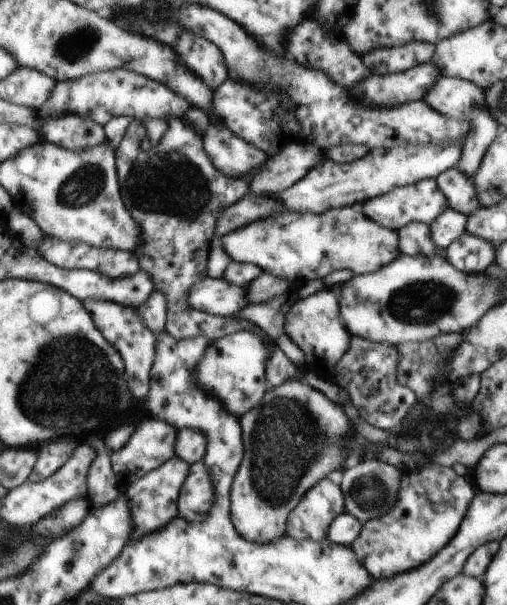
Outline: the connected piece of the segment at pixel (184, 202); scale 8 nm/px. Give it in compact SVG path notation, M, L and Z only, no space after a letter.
M168 118L168 128L157 146L144 150L142 140L147 132L142 120L134 119L126 129L115 155L118 158L119 183L126 208L144 234L142 248L136 248L135 257L139 269L152 276L152 283L166 294L168 314L165 332L170 338L184 340L194 336L206 336L212 340L248 330L268 340L269 336L246 318L229 318L212 315L188 306L186 296L192 286L207 278L211 241L216 228L216 216L224 206L232 206L250 190L250 178L230 178L222 174L203 148L203 137L184 118Z

